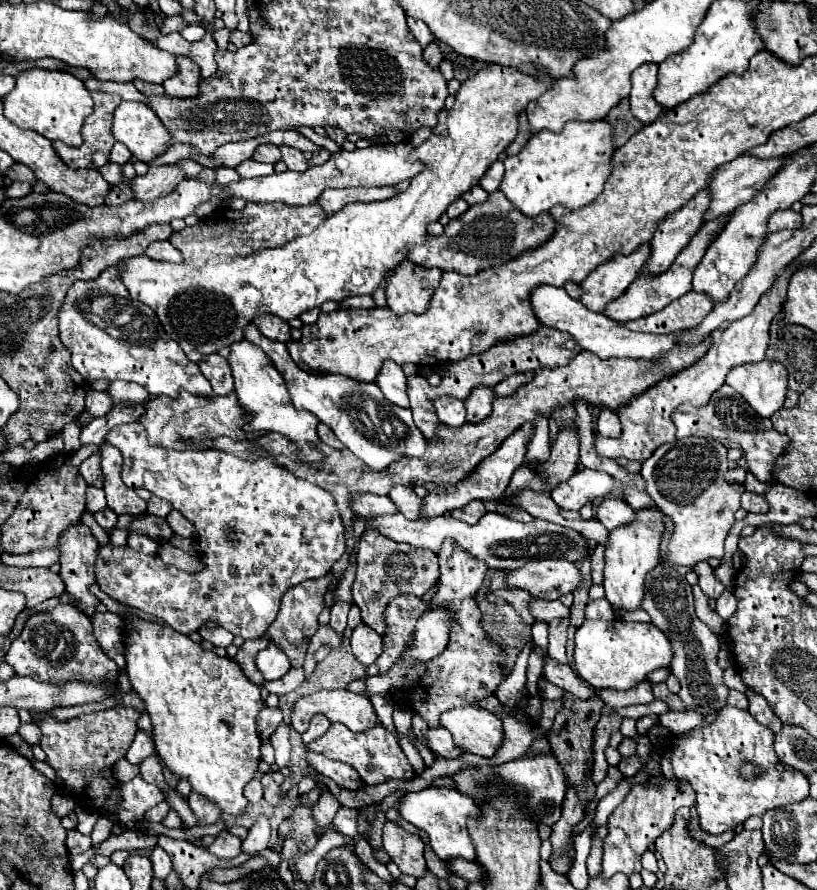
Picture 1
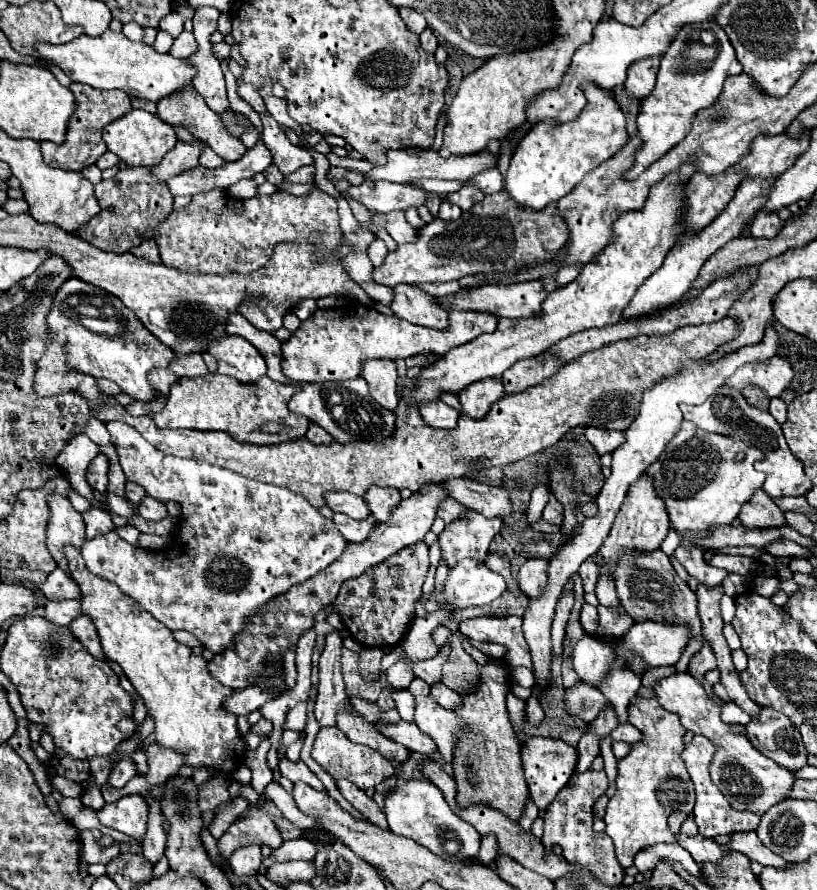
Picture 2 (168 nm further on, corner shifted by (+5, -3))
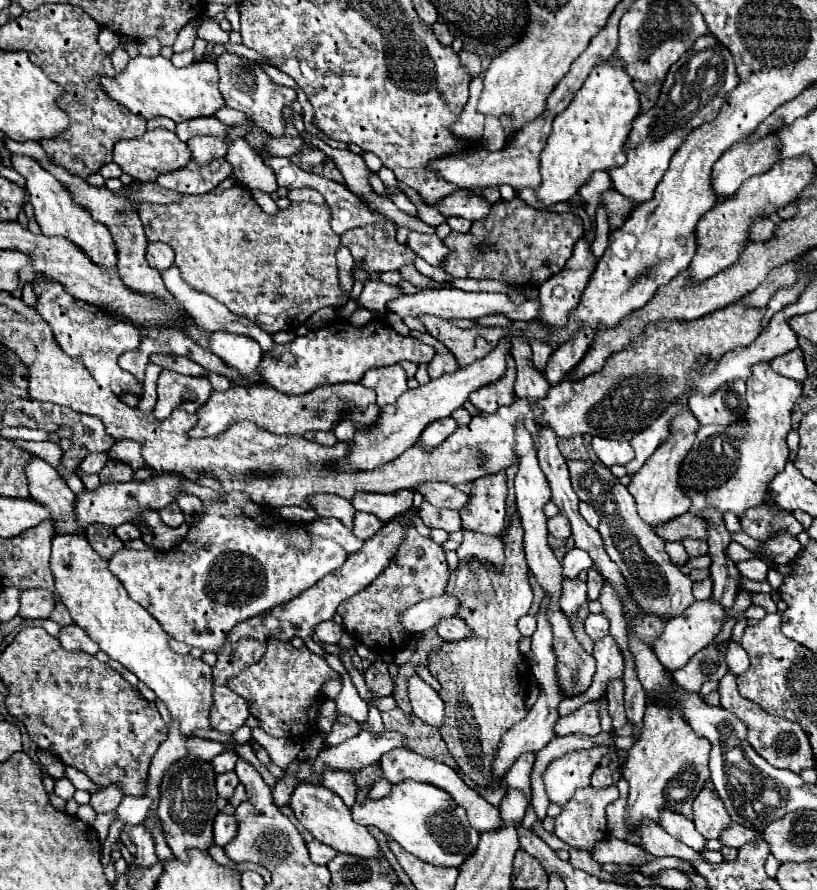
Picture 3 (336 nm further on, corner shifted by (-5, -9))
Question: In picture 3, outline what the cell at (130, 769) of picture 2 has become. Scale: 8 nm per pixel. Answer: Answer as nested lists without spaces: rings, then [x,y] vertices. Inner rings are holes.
[[[105,787],[105,789],[101,789],[99,793],[91,795],[89,805],[91,805],[93,811],[99,815],[99,813],[115,811],[117,805],[121,803],[121,799],[123,799],[123,793],[121,793],[117,787]]]

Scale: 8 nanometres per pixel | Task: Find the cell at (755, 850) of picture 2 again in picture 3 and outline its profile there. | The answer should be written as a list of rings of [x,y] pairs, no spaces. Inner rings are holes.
[[[731,821],[729,827],[721,833],[719,841],[721,841],[723,845],[727,845],[727,847],[739,849],[743,843],[751,843],[751,841],[755,841],[759,835],[761,835],[759,831],[751,831],[751,829],[747,829],[747,827],[743,827],[743,825]]]

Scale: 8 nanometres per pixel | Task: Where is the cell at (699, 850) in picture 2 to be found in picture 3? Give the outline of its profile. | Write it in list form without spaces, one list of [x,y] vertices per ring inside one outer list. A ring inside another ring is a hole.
[[[663,809],[661,815],[659,815],[659,825],[661,825],[669,835],[673,835],[675,839],[679,839],[681,843],[689,845],[691,849],[703,851],[705,839],[703,839],[703,835],[699,835],[699,831],[695,829],[693,821],[687,819],[685,815],[679,815],[679,813],[665,811],[665,809]]]

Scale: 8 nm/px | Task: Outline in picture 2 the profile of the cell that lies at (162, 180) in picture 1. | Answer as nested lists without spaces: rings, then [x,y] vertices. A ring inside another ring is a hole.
[[[177,141],[177,147],[171,149],[163,161],[155,167],[151,167],[151,175],[157,179],[157,181],[167,181],[171,177],[177,177],[181,175],[183,171],[199,165],[199,153],[201,153],[201,145],[197,143],[183,143],[183,141]]]

